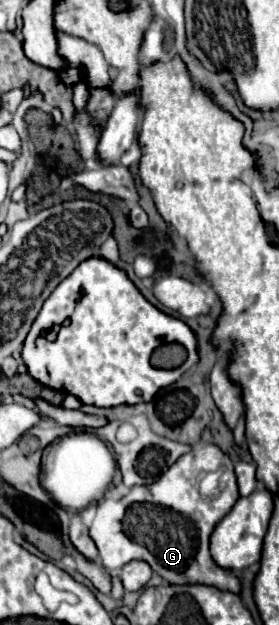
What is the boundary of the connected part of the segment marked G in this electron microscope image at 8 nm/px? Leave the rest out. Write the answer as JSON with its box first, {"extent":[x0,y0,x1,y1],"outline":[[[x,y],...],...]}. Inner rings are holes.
{"extent":[90,442,242,594],"outline":[[[212,442],[210,444],[198,444],[198,446],[194,446],[192,452],[180,456],[170,468],[163,470],[154,484],[150,484],[150,486],[134,486],[134,488],[128,490],[128,494],[124,494],[118,500],[104,498],[98,504],[96,516],[92,520],[90,536],[98,546],[102,566],[106,566],[106,570],[110,570],[110,572],[122,568],[124,564],[128,564],[132,560],[144,560],[168,584],[176,584],[176,586],[206,584],[206,586],[218,588],[218,590],[240,594],[242,592],[242,580],[236,576],[234,570],[226,570],[226,568],[218,566],[212,560],[212,554],[210,554],[210,534],[216,528],[216,524],[232,510],[232,506],[234,506],[234,502],[238,498],[240,498],[238,480],[236,480],[236,474],[234,474],[232,460]],[[220,464],[226,464],[230,468],[226,472],[226,486],[224,486],[220,496],[216,496],[212,500],[202,500],[200,492],[198,492],[198,484],[200,484],[200,480],[204,478],[206,472],[216,470]]]}

